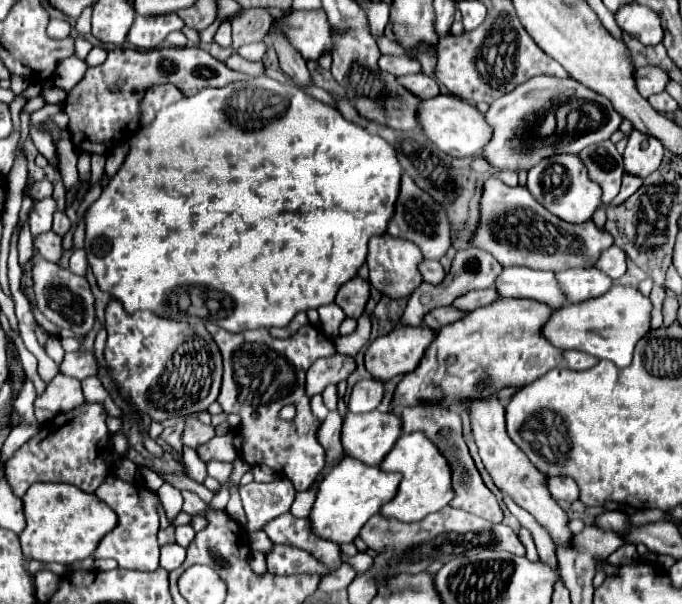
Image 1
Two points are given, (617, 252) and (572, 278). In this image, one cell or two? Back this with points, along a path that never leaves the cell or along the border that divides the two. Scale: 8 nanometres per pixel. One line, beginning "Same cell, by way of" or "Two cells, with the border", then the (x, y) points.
Two cells, with the border (595, 266), (597, 269), (604, 270), (604, 272), (607, 275), (609, 275), (611, 279), (614, 279), (616, 282)

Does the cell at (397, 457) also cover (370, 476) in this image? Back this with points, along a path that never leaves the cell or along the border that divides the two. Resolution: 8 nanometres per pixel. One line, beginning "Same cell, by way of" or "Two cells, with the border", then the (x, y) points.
Two cells, with the border (378, 466), (385, 473), (398, 473), (401, 475), (397, 494), (391, 501), (381, 507), (379, 514)

